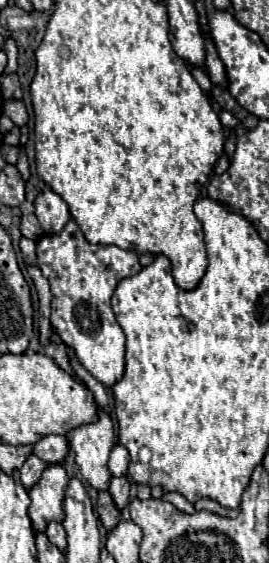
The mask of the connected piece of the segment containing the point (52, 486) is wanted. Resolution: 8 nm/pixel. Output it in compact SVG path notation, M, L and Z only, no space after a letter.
M51 464L43 470L41 480L29 490L29 518L37 532L43 532L51 520L61 522L61 498L65 494L65 482L69 482L65 468L61 464Z

